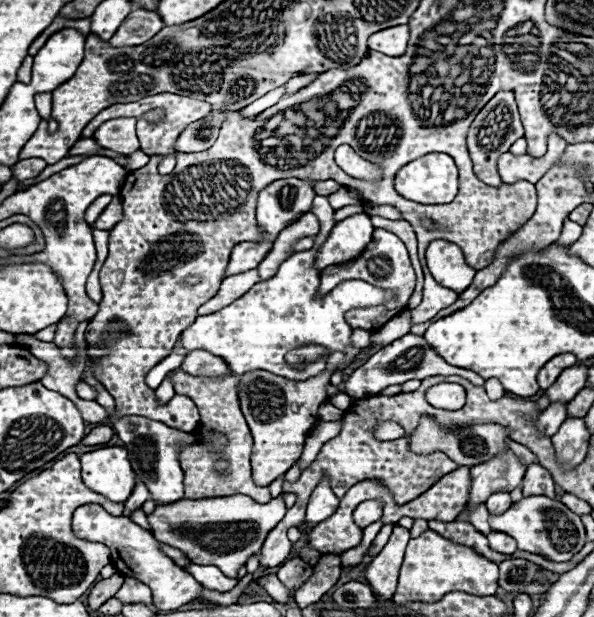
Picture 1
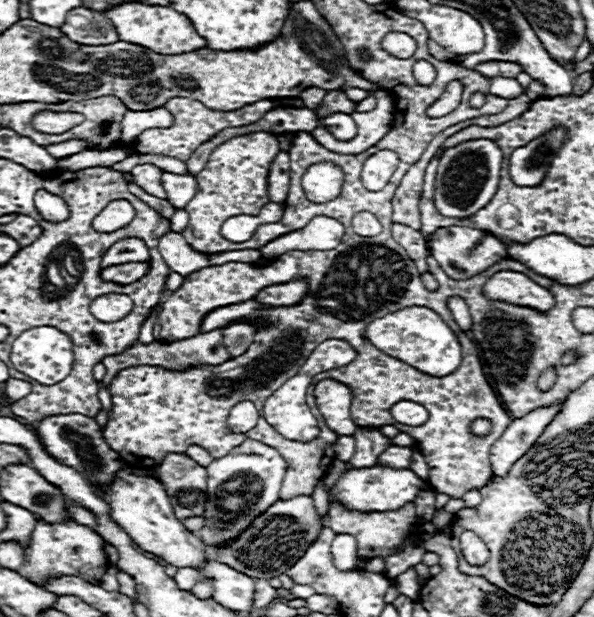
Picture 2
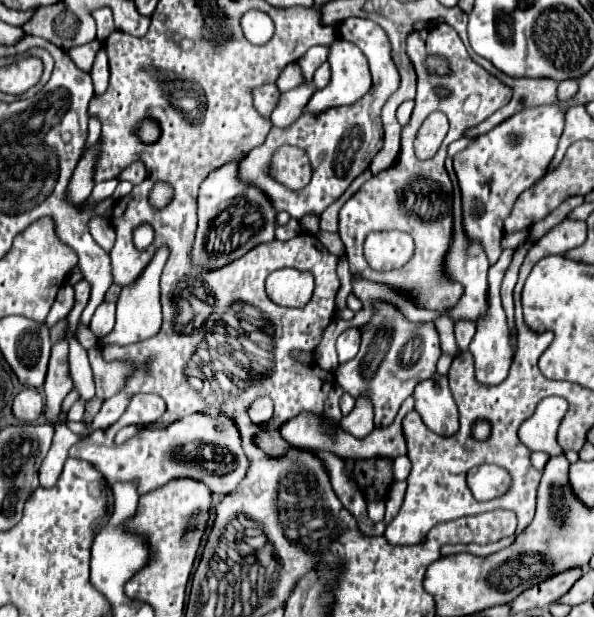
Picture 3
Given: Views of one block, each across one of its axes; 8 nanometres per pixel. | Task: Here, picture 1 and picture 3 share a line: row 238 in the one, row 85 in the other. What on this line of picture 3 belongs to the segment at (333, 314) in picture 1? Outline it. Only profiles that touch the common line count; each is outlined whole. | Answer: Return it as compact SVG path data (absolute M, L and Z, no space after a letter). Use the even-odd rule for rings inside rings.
M324 62L316 72L314 72L314 86L316 88L322 88L330 82L330 64Z

